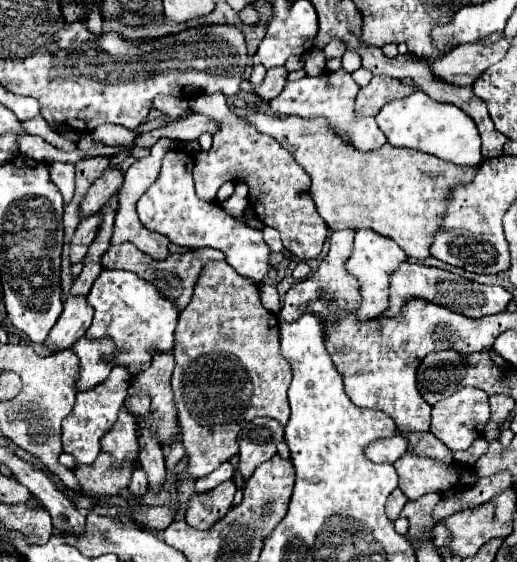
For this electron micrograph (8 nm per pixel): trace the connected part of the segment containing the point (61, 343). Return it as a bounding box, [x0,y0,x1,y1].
[45,297,93,353]

